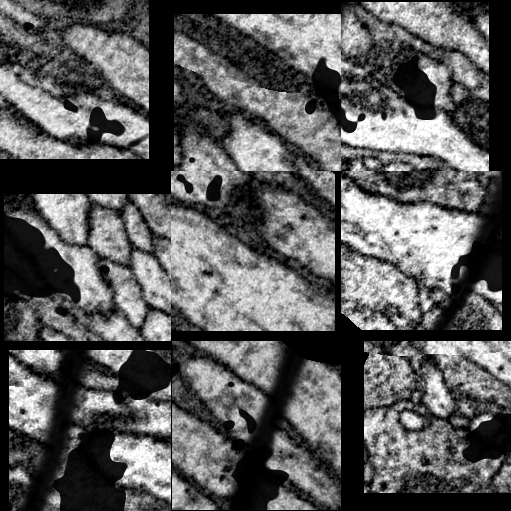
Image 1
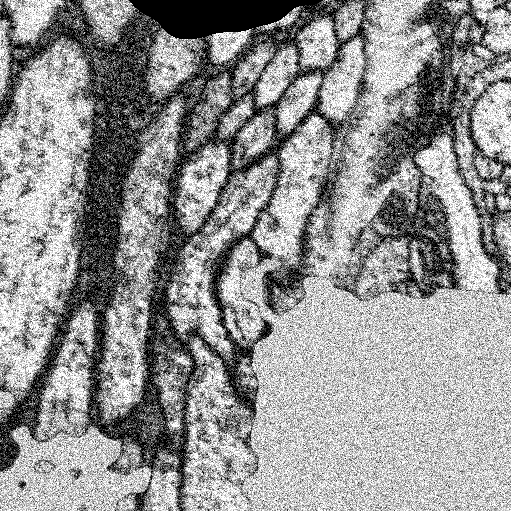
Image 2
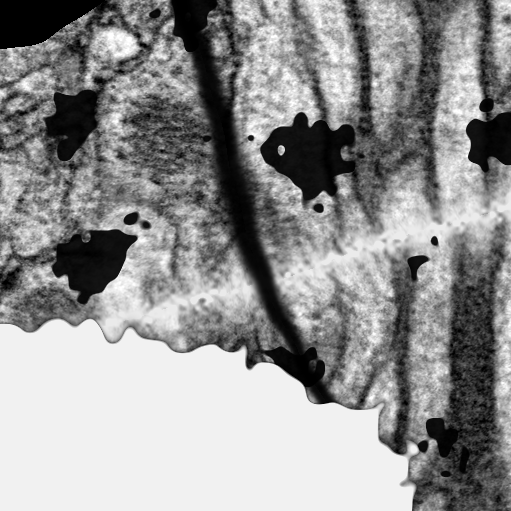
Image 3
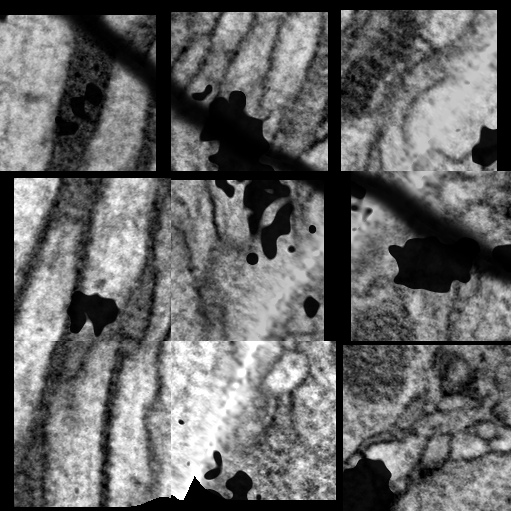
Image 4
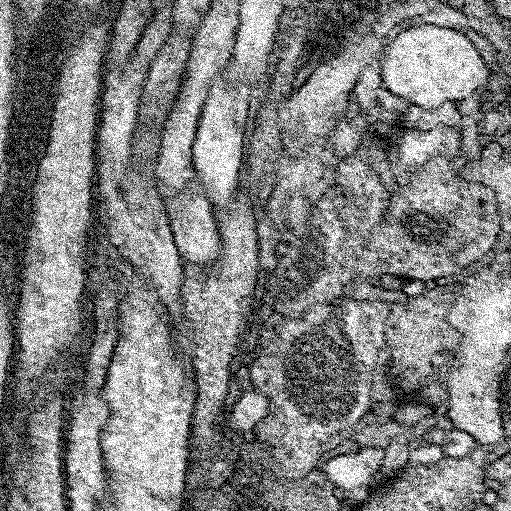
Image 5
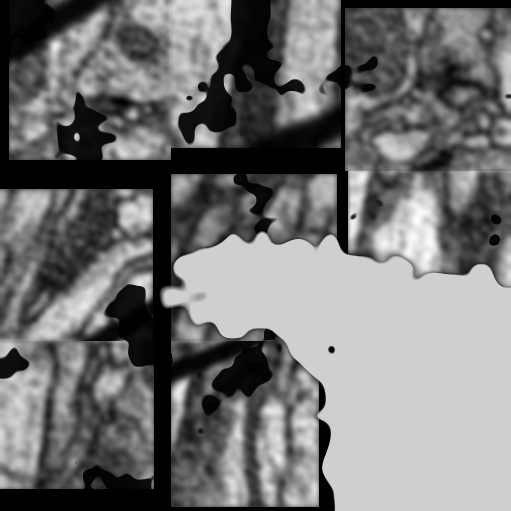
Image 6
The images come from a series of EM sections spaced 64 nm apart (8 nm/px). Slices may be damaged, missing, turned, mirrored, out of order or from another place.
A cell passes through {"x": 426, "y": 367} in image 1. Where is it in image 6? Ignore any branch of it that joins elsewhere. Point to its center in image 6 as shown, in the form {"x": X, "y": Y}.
{"x": 111, "y": 379}

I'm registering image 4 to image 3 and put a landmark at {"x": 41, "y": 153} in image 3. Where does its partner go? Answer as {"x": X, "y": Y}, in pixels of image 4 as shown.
{"x": 481, "y": 377}

